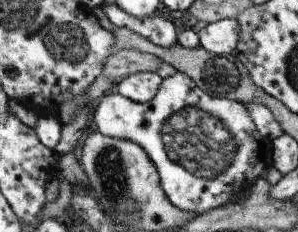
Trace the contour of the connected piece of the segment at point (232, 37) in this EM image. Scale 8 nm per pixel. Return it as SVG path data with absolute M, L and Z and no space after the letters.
M232 19L209 24L198 33L200 46L216 56L232 55L238 44L239 30L239 24Z

